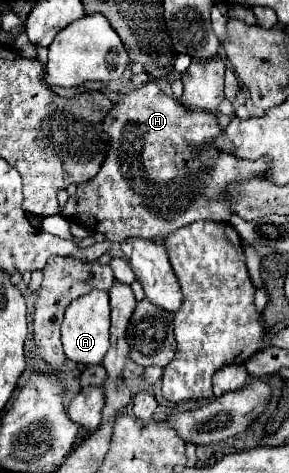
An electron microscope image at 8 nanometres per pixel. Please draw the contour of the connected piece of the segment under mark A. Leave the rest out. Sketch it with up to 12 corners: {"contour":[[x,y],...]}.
{"contour":[[91,291],[65,311],[67,359],[99,365],[109,349],[109,295]]}

